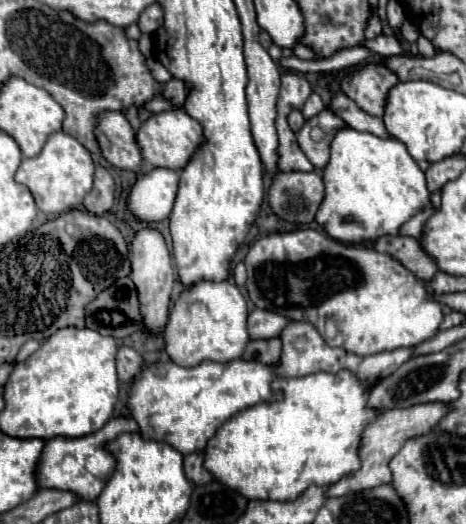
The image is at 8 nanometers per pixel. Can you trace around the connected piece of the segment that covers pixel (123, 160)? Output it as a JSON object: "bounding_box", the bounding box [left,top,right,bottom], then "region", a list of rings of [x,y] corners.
{"bounding_box":[97,112,143,172],"region":[[[105,112],[99,116],[97,140],[107,162],[121,170],[141,172],[143,156],[137,144],[137,132],[121,112]]]}

